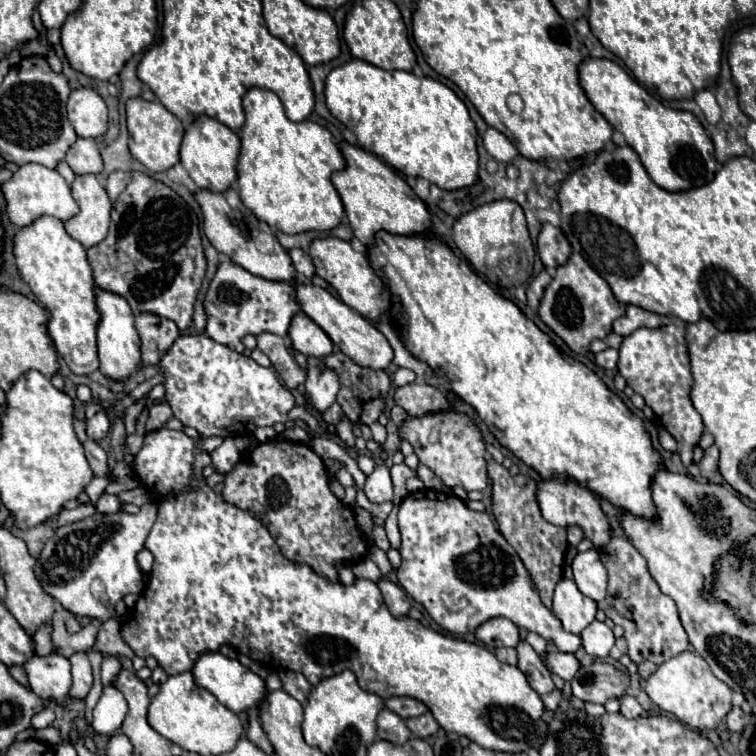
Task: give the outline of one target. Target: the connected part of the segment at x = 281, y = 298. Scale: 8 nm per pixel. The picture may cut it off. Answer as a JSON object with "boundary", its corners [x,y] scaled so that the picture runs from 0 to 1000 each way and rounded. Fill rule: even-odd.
{"boundary":[[[306,344],[290,347],[287,360],[271,386],[269,405],[274,418],[271,439],[284,452],[298,455],[308,463],[316,463],[316,450],[321,450],[327,442],[340,444],[345,439],[358,439],[380,444],[382,426],[388,415],[396,413],[396,405],[390,399],[390,384],[385,381],[385,376],[345,370],[345,365],[335,365]]]}

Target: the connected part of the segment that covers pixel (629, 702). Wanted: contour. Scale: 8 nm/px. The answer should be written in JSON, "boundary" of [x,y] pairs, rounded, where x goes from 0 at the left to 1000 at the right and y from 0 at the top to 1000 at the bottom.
{"boundary":[[[824,921],[821,923],[821,939],[819,939],[827,950],[843,950],[848,947],[851,937],[845,934],[845,929],[837,923],[837,921]]]}

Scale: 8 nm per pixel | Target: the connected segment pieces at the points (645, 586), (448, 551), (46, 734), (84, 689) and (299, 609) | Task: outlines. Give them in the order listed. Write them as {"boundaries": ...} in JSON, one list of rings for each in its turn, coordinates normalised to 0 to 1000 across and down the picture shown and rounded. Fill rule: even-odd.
{"boundaries":[[[[811,709],[806,720],[792,728],[792,735],[806,759],[806,788],[792,796],[792,804],[813,825],[824,828],[824,844],[829,847],[835,876],[848,878],[851,873],[861,873],[866,878],[877,878],[880,873],[909,860],[911,847],[901,828],[893,796],[885,788],[874,786],[872,775],[856,757],[853,738],[837,725],[837,720],[829,712]]],[[[560,646],[536,656],[528,669],[525,685],[530,704],[530,749],[522,757],[525,767],[549,796],[560,799],[567,815],[586,833],[597,839],[620,839],[642,820],[665,815],[681,828],[694,831],[700,836],[710,836],[721,847],[729,847],[742,862],[763,862],[763,857],[769,854],[769,844],[747,836],[731,810],[716,799],[713,783],[689,738],[671,720],[671,714],[663,709],[663,704],[655,698],[655,693],[642,677],[628,677],[618,672],[615,664],[599,653]]],[[[57,963],[57,966],[49,966],[46,968],[46,976],[49,979],[54,979],[54,981],[60,981],[60,984],[78,984],[81,979],[78,979],[78,968],[73,966],[73,963]]],[[[102,862],[91,870],[94,876],[94,892],[97,892],[97,905],[91,913],[91,923],[99,926],[112,926],[120,907],[123,907],[123,884],[115,870],[115,865]]],[[[210,566],[205,571],[197,571],[192,577],[192,585],[189,585],[189,593],[184,595],[184,601],[179,603],[179,616],[176,616],[176,624],[181,630],[181,635],[192,643],[192,648],[205,659],[208,664],[208,688],[194,709],[194,717],[192,717],[192,725],[202,730],[205,735],[205,746],[202,746],[202,754],[200,754],[200,762],[197,762],[197,772],[194,772],[194,780],[187,786],[187,791],[181,794],[179,804],[176,804],[176,820],[168,820],[160,831],[160,841],[163,847],[171,852],[171,857],[184,868],[184,870],[197,870],[202,868],[210,881],[221,889],[221,892],[239,892],[239,889],[247,889],[245,886],[245,870],[253,873],[253,868],[261,868],[261,865],[269,865],[269,862],[284,862],[290,860],[290,854],[295,852],[303,852],[308,857],[313,857],[319,865],[329,868],[332,873],[340,873],[340,876],[351,876],[356,878],[358,884],[382,884],[388,889],[398,889],[414,907],[422,905],[422,899],[427,897],[435,897],[440,892],[448,892],[454,886],[464,886],[470,894],[472,894],[472,902],[480,907],[480,913],[485,915],[493,915],[499,918],[501,923],[512,926],[517,921],[541,921],[541,923],[549,923],[554,929],[560,929],[570,944],[575,947],[578,958],[589,966],[589,968],[604,968],[610,974],[618,974],[623,981],[639,987],[639,989],[647,989],[647,992],[660,992],[660,995],[694,995],[697,989],[713,989],[724,974],[724,958],[716,955],[716,944],[718,944],[718,929],[713,923],[710,915],[702,913],[702,907],[697,905],[692,889],[684,884],[684,881],[676,881],[676,878],[665,878],[655,870],[652,862],[647,862],[644,857],[634,854],[634,852],[626,852],[626,849],[615,849],[615,847],[607,847],[607,844],[597,844],[597,841],[589,841],[583,836],[575,836],[565,828],[560,828],[557,823],[541,817],[541,815],[533,815],[533,817],[522,817],[509,796],[507,796],[507,788],[499,778],[496,770],[491,767],[483,767],[483,765],[470,765],[470,770],[464,775],[448,770],[448,767],[435,767],[430,762],[422,762],[419,757],[414,757],[414,751],[409,746],[393,746],[393,743],[385,743],[380,741],[369,722],[364,720],[364,714],[358,712],[353,696],[340,685],[335,683],[332,677],[324,677],[321,672],[313,672],[308,667],[300,667],[295,661],[292,653],[287,653],[274,638],[271,638],[271,630],[269,630],[269,619],[279,614],[279,603],[266,593],[269,587],[269,579],[250,579],[245,571],[237,571],[237,569],[218,569],[218,566]],[[253,635],[261,635],[263,643],[255,646],[253,643]]]]}

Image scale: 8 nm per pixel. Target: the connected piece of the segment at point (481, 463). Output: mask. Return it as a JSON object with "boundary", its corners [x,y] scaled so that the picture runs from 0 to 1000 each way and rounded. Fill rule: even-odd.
{"boundary":[[[589,542],[567,545],[562,550],[538,550],[528,566],[528,579],[538,582],[546,590],[554,611],[567,616],[589,643],[612,643],[618,651],[644,646],[647,630],[642,608],[642,582],[631,561],[618,548]]]}

